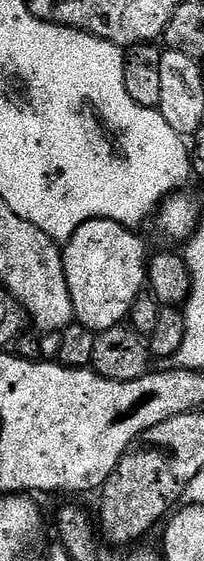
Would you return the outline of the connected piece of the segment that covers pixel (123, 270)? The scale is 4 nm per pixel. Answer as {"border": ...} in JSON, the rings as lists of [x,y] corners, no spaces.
{"border":[[[91,220],[75,232],[63,245],[66,286],[70,290],[70,300],[74,306],[75,323],[89,328],[92,334],[99,334],[119,328],[129,319],[134,302],[146,288],[146,251],[144,244],[131,228],[113,220]]]}

